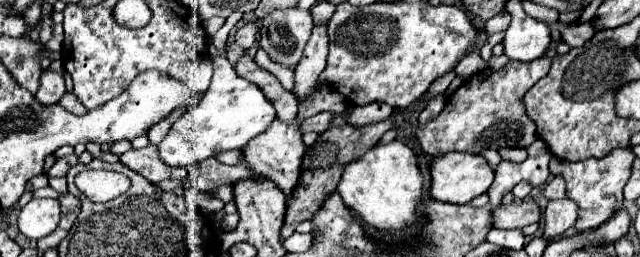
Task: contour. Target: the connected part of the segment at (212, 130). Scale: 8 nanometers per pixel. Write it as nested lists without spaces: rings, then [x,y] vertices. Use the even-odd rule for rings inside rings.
[[[214,56],[212,64],[214,78],[202,102],[178,118],[174,126],[170,126],[164,140],[158,144],[160,160],[168,166],[192,166],[218,152],[244,148],[276,118],[276,110],[264,98],[262,90],[256,84],[240,78],[226,56]]]

